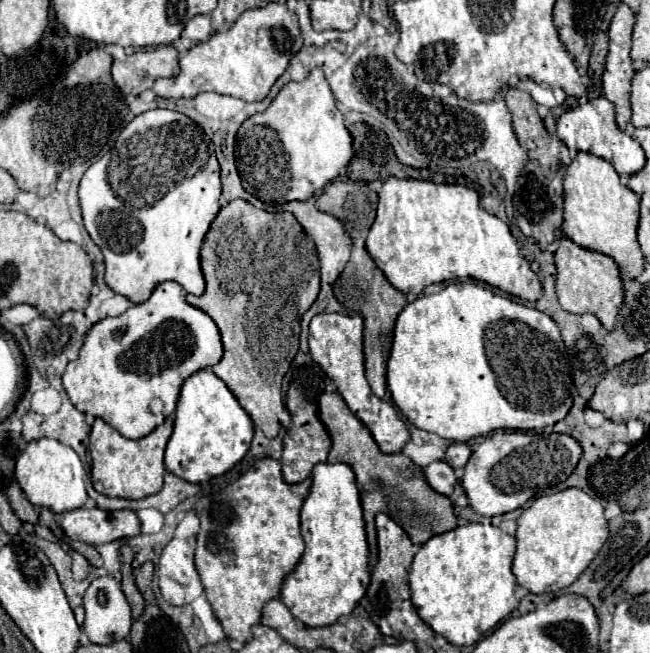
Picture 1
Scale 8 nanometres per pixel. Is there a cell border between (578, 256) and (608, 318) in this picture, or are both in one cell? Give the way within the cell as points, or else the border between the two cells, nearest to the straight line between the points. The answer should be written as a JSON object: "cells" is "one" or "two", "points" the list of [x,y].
{"cells":"one","points":[[588,261],[605,307]]}

